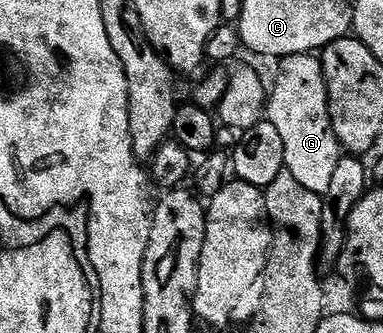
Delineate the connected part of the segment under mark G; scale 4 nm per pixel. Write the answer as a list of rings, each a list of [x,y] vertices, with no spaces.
[[[306,53],[283,57],[279,64],[274,86],[271,85],[268,94],[266,116],[283,139],[285,169],[306,190],[322,195],[332,183],[333,173],[342,155],[341,144],[331,124],[322,61],[317,55]]]

